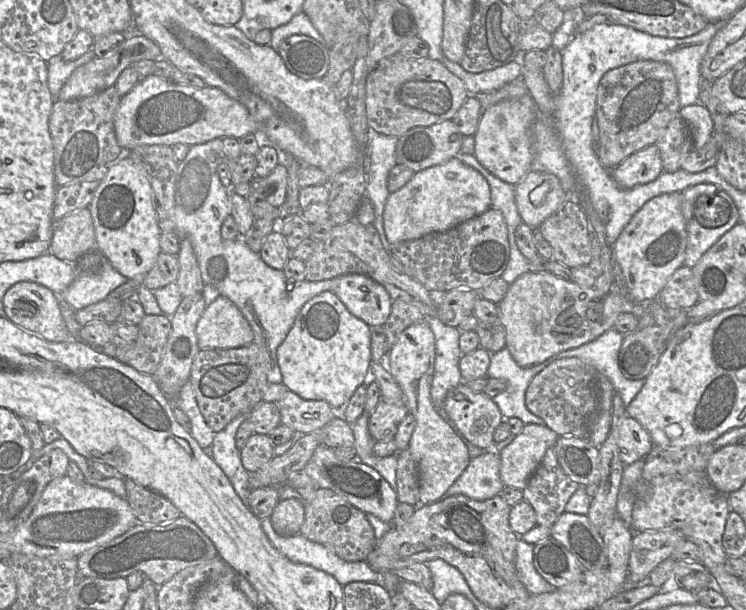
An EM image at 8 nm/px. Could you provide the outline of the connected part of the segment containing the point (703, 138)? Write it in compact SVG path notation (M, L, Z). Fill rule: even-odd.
M699 102L681 108L679 114L689 127L694 149L703 147L714 133L714 123L708 109Z

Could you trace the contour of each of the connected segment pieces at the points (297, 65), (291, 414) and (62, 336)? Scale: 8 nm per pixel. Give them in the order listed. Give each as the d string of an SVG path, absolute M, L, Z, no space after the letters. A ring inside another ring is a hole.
M295 34L284 39L279 47L287 69L302 79L322 79L329 67L329 47L307 36Z
M290 390L276 404L280 411L280 424L290 427L295 432L304 434L315 432L338 414L326 401L305 400Z
M18 282L7 290L1 301L6 318L26 333L40 336L50 342L73 340L63 319L58 295L49 288L35 282Z

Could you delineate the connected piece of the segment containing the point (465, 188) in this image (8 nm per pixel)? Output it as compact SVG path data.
M457 158L416 172L402 188L389 194L383 212L384 231L390 244L446 232L481 215L491 207L487 180Z

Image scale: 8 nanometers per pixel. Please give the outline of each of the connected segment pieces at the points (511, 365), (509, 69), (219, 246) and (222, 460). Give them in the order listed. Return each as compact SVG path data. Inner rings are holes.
M506 347L491 354L487 377L501 378L507 383L505 391L492 398L504 419L519 418L524 424L546 425L543 419L527 408L526 390L533 378L558 357L559 353L538 365L526 368L516 363Z
M443 58L443 65L463 81L470 95L488 94L521 77L522 66L516 59L504 66L480 73L467 72L459 63Z
M216 138L202 144L190 146L186 158L179 162L174 194L175 232L180 238L188 238L192 243L204 283L213 285L219 290L220 295L229 298L250 324L254 333L253 342L260 347L264 356L268 382L281 383L282 375L276 356L278 346L287 336L302 306L324 291L333 291L338 285L339 277L321 281L308 281L305 279L291 283L282 270L268 266L259 253L253 252L242 237L233 241L223 240L221 226L225 218L231 215L232 209L230 190L222 184L217 171L219 164L225 158L222 138Z
M243 413L234 418L224 429L215 434L212 443L212 458L222 469L235 492L247 507L251 492L248 484L249 472L242 465L240 451L236 447L235 438L239 426L248 416L249 413Z

